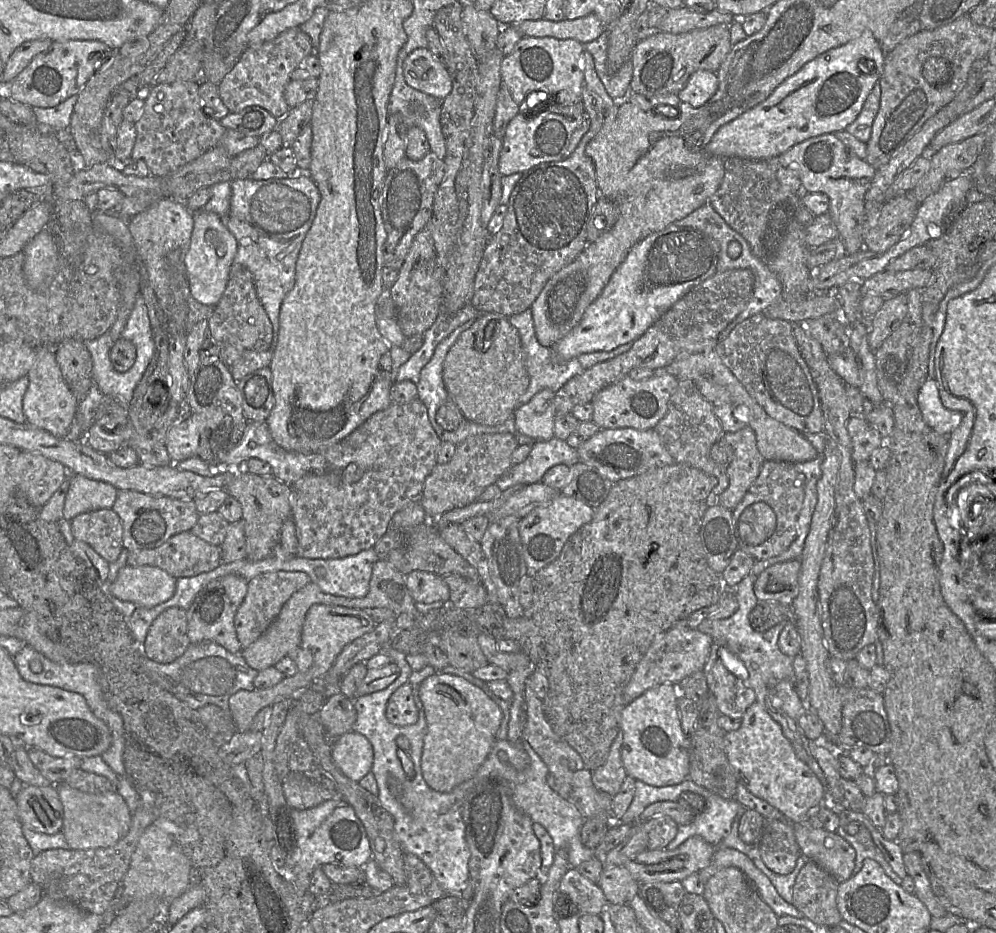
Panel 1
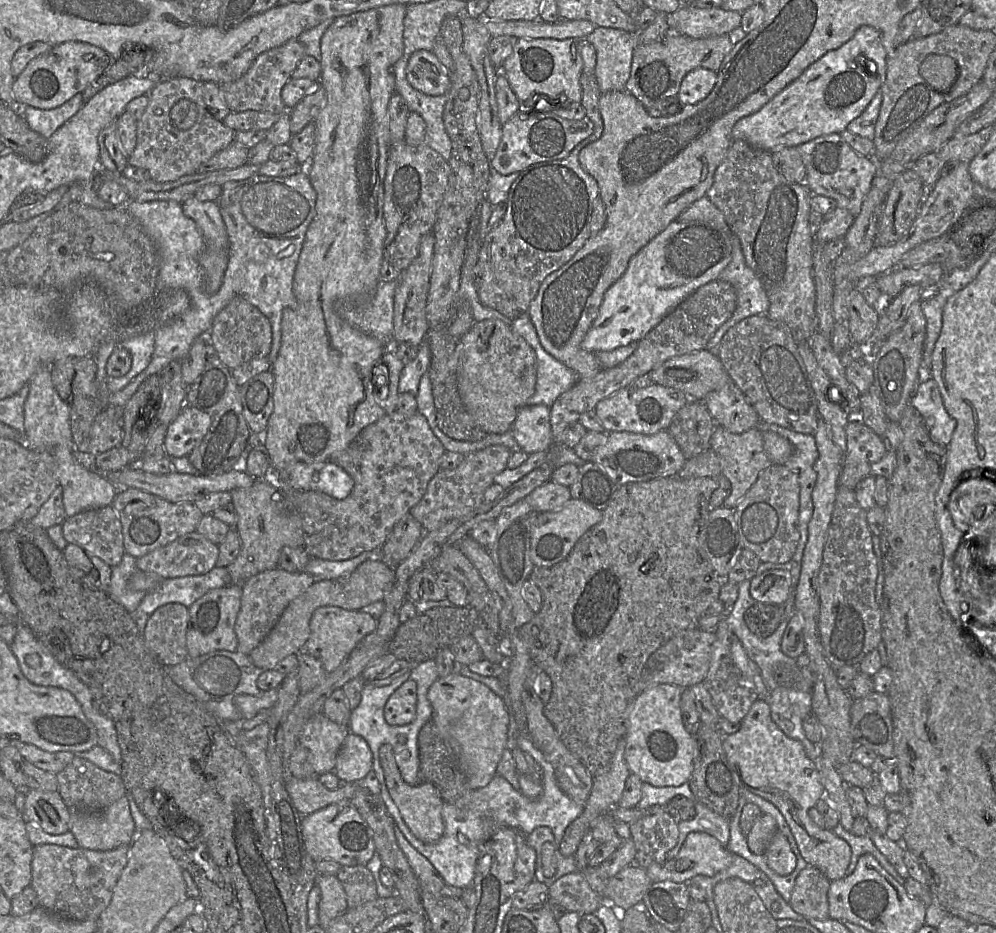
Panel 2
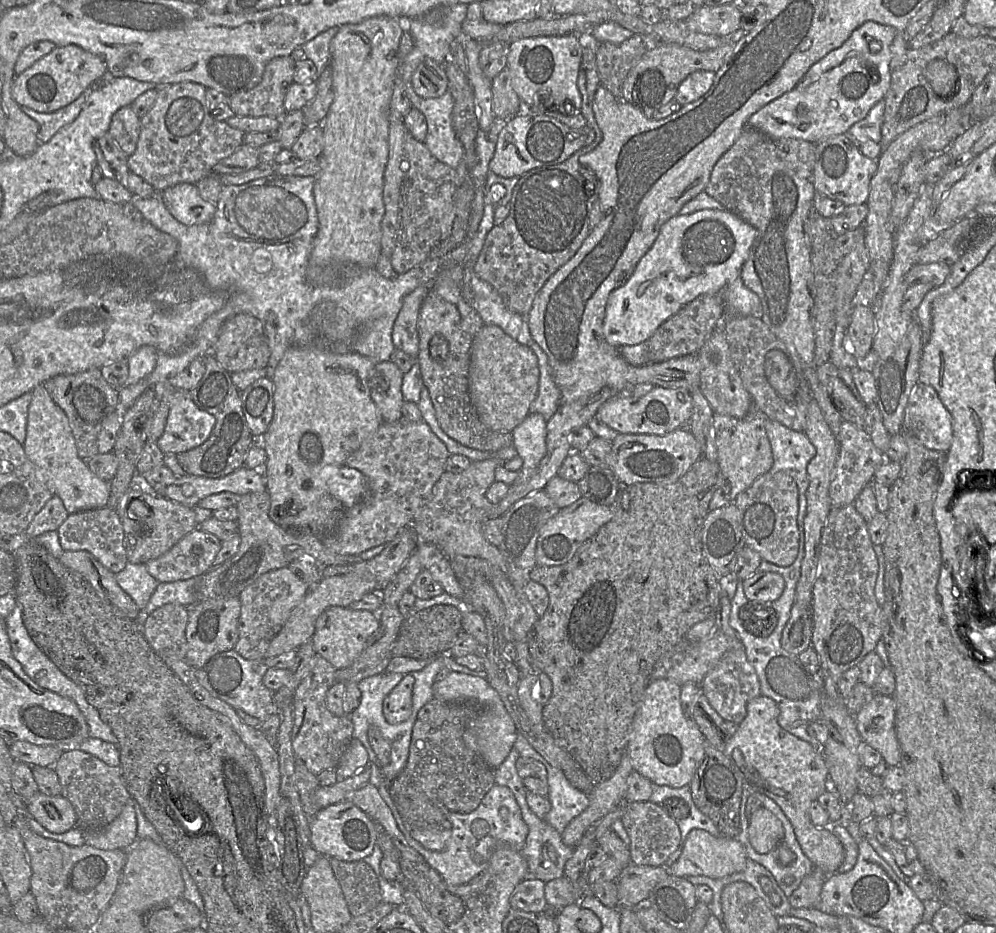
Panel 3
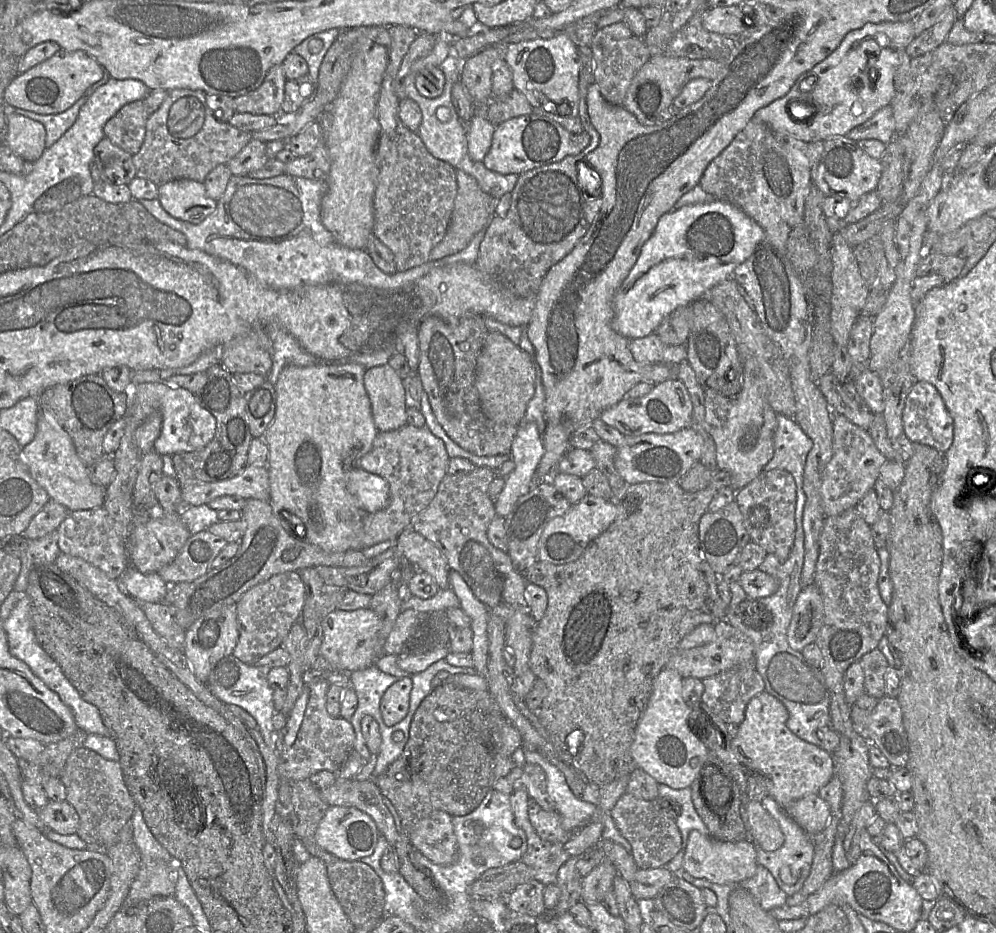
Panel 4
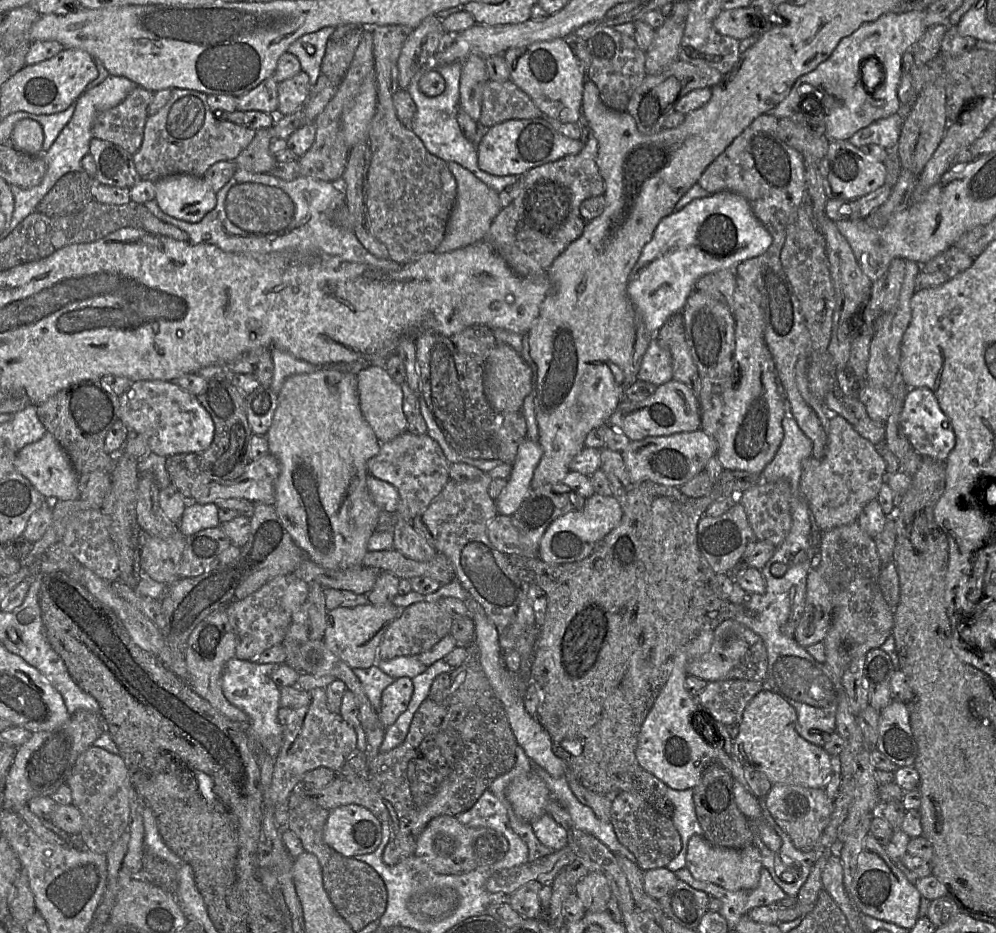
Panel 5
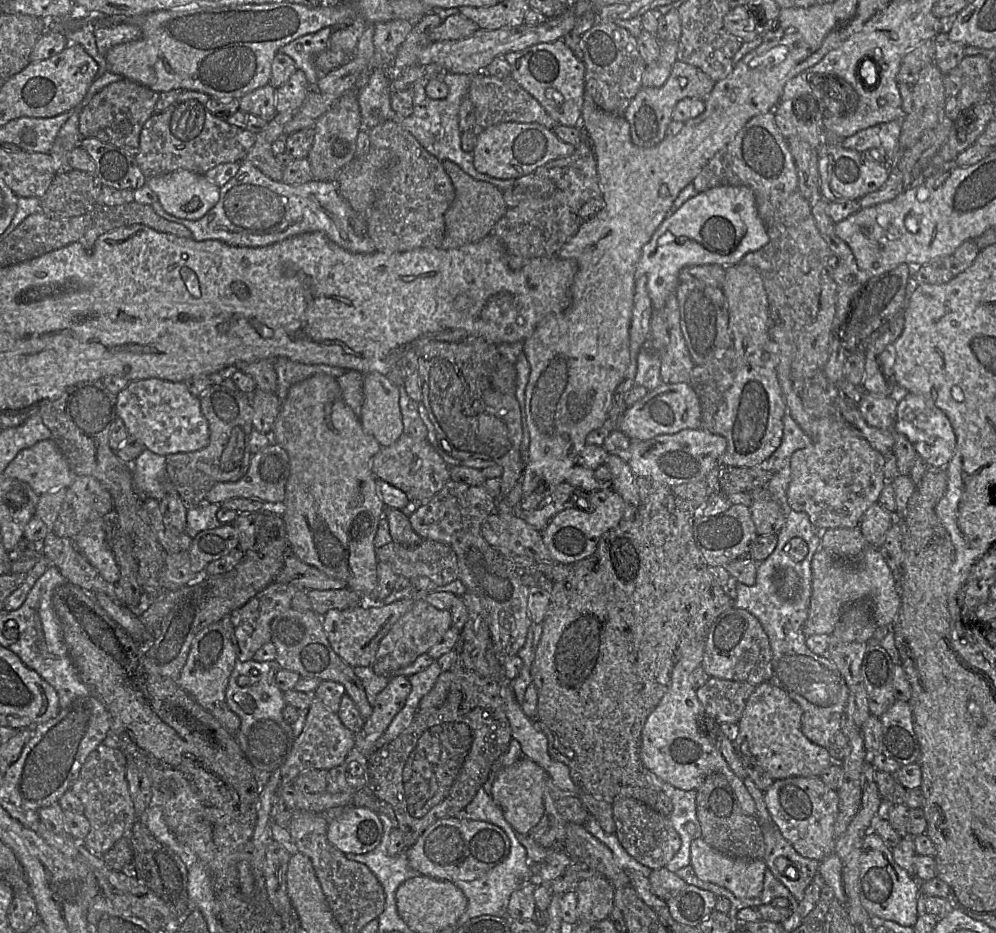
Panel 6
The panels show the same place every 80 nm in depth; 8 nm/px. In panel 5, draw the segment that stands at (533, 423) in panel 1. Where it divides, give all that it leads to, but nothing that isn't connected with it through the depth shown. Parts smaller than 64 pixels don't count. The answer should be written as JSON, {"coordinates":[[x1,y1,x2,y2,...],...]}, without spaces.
{"coordinates":[[525,438,520,443,506,485,495,500,498,514,511,516,528,496,541,456,542,449,538,442]]}

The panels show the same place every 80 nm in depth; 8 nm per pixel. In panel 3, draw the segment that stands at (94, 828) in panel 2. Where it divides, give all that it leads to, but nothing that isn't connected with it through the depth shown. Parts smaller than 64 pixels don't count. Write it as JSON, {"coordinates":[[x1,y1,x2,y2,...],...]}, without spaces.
{"coordinates":[[127,803,107,826,83,832,85,844,101,850,129,849,136,840,137,822,134,808]]}

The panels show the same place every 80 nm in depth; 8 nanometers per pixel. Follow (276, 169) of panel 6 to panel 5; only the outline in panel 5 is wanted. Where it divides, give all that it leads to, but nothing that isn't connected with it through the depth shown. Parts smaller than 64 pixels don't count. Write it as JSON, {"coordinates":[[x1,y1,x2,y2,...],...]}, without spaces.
{"coordinates":[[272,127,258,130,247,148,234,160,237,168,257,174,268,174,276,163,274,156,269,151,273,139]]}

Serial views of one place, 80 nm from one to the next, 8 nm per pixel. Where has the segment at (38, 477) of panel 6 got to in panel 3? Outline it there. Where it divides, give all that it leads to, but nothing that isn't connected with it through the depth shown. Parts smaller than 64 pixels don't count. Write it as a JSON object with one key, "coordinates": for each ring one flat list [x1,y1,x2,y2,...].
{"coordinates":[[44,384,36,386,31,393,23,443,26,456,40,472,52,494,61,498,68,514,106,507,110,494,109,482,93,474,87,462,78,456,65,412,53,401]]}

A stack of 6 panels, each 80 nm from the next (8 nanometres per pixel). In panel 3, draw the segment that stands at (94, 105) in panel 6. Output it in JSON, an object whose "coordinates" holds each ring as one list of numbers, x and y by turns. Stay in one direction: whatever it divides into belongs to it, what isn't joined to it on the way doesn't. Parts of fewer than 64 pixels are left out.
{"coordinates":[[131,105,119,109,112,117,108,132,127,156,131,156,137,148,140,120]]}

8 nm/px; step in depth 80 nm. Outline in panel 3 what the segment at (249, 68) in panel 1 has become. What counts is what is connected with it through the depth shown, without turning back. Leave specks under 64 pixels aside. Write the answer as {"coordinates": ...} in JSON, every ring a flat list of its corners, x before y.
{"coordinates":[[292,54,270,60,259,84,229,97,234,114,281,118,286,113,284,108,286,91,294,82,296,59,297,56]]}

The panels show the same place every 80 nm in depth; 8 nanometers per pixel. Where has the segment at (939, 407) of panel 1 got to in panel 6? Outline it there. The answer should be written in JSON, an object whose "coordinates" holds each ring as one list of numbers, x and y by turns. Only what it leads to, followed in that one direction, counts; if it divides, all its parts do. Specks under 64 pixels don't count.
{"coordinates":[[898,391,897,414,893,430,909,440,928,467,945,468,954,454,956,438,949,419,930,400,920,395]]}

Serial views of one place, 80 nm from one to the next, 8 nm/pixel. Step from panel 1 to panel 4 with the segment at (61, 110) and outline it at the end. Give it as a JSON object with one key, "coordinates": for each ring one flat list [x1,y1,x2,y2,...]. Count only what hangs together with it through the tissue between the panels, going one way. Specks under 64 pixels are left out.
{"coordinates":[[104,68,102,78,90,86,84,94,66,111,59,114,37,114,24,109,16,109,15,113,40,122,46,131,45,148,51,147,75,122,80,108,89,96,112,78]]}

